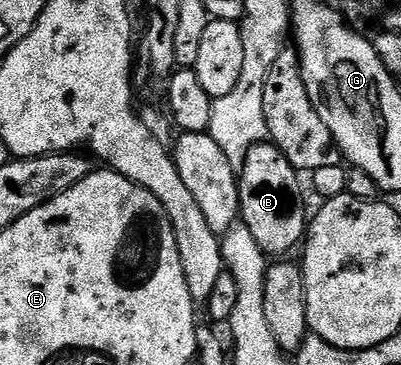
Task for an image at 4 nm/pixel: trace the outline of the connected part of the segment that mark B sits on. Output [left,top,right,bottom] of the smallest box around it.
[238,141,306,256]

